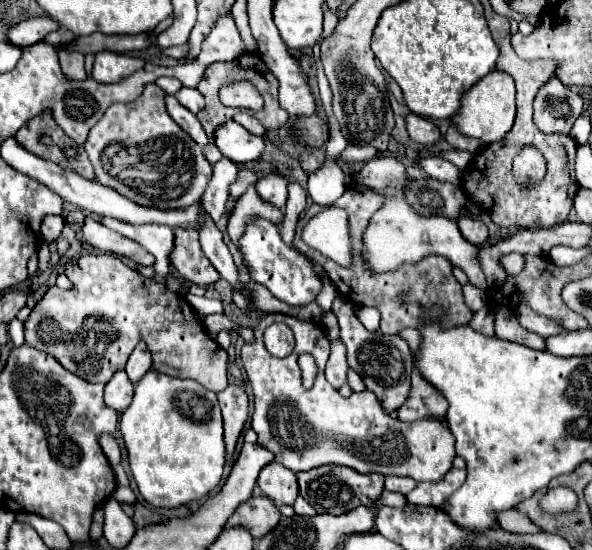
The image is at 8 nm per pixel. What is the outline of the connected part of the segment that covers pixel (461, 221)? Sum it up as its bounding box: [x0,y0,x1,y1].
[458,218,488,246]

